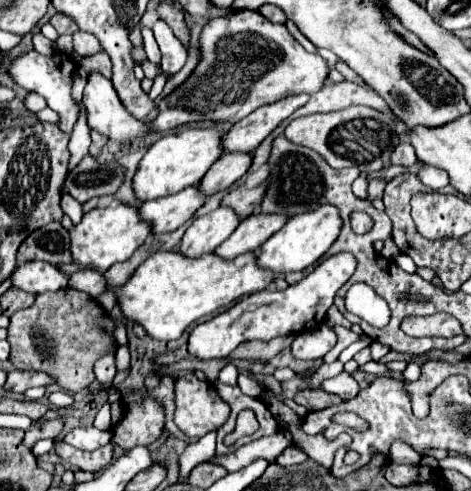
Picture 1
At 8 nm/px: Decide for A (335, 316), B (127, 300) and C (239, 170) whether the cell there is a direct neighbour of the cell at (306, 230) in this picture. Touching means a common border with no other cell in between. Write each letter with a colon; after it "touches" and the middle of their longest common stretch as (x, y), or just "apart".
A: apart
B: touches (263, 268)
C: apart

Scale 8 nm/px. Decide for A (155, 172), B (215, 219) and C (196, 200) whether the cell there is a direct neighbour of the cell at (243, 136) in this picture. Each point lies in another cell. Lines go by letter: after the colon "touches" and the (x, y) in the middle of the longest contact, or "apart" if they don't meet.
A: touches (220, 144)
B: apart
C: apart

